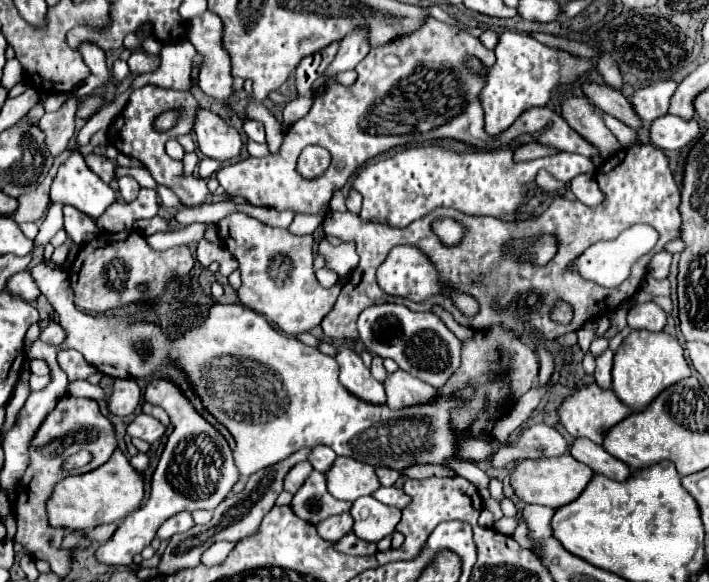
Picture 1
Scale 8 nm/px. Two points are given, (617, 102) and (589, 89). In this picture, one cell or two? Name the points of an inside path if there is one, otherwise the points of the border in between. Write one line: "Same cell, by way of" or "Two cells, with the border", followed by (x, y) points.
Same cell, by way of (603, 96)

